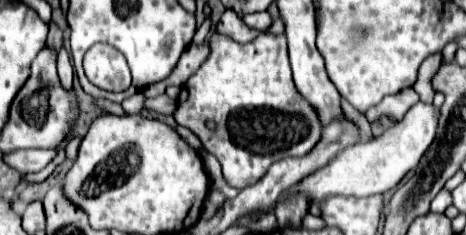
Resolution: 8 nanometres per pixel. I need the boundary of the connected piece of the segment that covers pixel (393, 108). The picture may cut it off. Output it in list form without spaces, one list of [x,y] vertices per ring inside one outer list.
[[[406,88],[394,96],[386,96],[378,106],[372,106],[368,110],[368,122],[374,124],[378,122],[382,116],[396,116],[402,118],[406,114],[408,108],[412,108],[418,102],[418,94],[414,92],[414,88]]]

